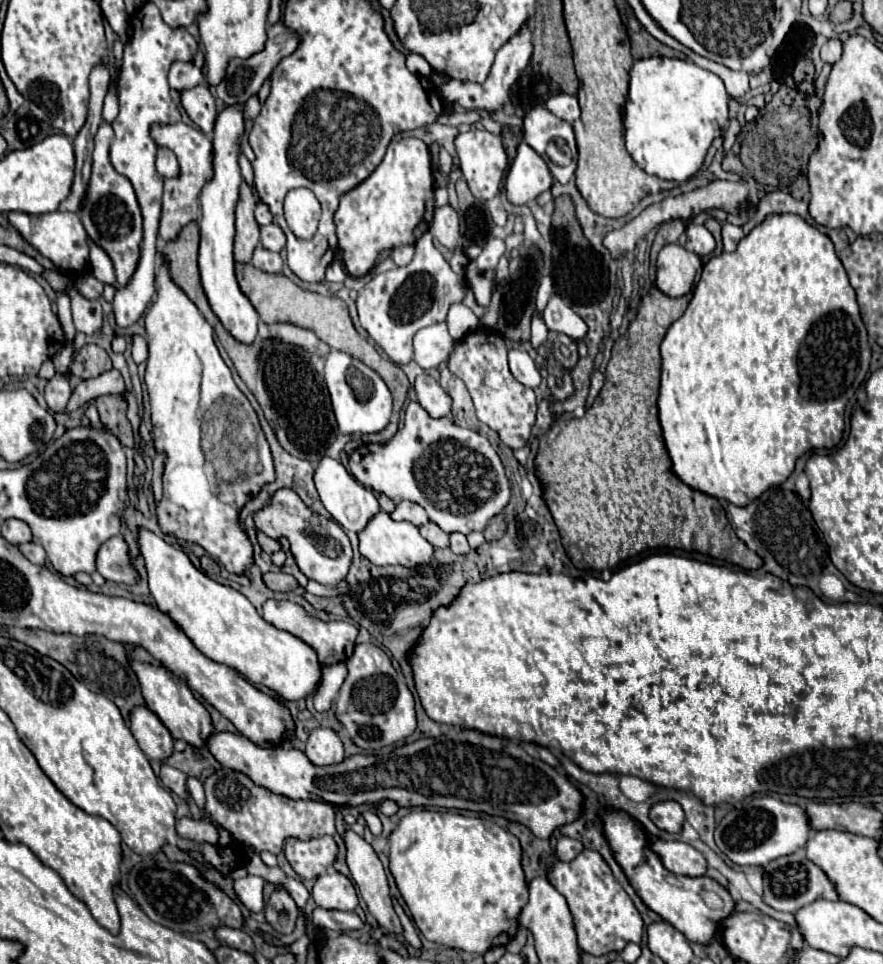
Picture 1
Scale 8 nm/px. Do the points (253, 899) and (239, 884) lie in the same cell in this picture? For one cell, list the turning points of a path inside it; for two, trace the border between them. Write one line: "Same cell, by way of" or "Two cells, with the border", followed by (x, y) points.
Same cell, by way of (248, 889)

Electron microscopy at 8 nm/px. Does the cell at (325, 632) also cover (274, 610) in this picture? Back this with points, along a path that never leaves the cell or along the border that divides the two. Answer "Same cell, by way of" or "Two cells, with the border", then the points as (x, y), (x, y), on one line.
Same cell, by way of (311, 631)

